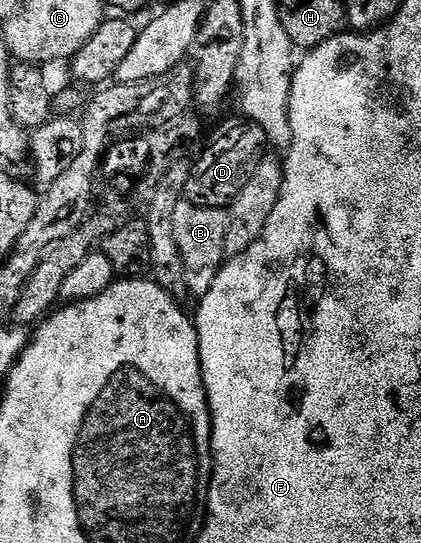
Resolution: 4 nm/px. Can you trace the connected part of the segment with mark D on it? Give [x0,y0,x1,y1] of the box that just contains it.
[183,115,266,209]

